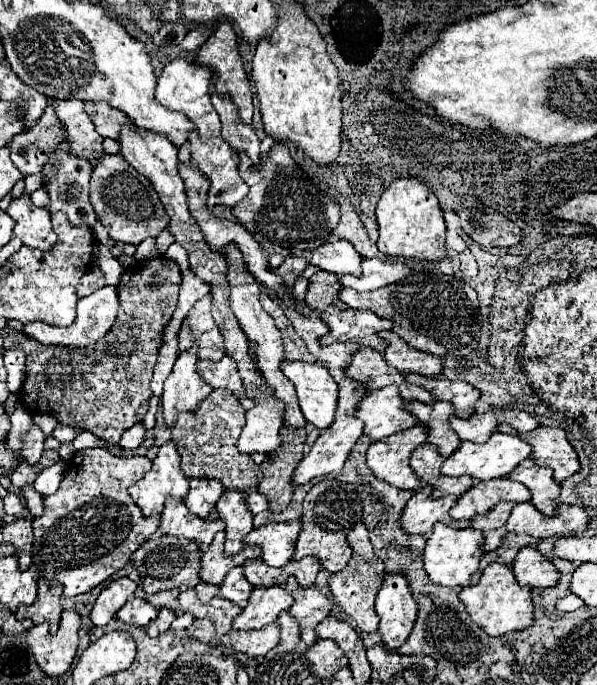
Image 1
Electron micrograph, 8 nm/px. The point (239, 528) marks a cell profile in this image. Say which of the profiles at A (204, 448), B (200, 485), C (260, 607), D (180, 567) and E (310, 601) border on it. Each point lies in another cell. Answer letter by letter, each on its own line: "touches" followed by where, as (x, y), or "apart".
A: touches (236, 490)
B: touches (220, 498)
C: apart
D: apart
E: apart

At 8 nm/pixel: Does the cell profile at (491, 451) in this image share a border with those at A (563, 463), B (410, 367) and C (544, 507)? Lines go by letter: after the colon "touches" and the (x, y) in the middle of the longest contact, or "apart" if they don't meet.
A: touches (527, 442)
B: apart
C: touches (518, 465)

